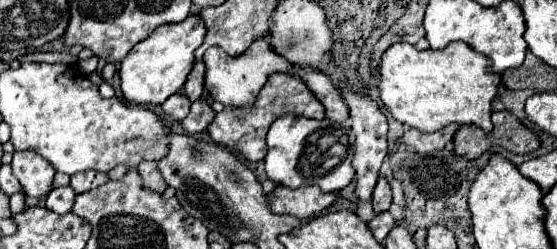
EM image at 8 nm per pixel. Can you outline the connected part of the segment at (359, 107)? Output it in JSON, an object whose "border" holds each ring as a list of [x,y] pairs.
{"border":[[[344,94],[344,100],[350,108],[350,118],[352,118],[352,132],[356,136],[356,144],[354,144],[354,158],[352,158],[352,166],[356,170],[354,182],[356,182],[356,198],[360,202],[368,202],[372,196],[372,190],[376,186],[378,174],[380,174],[380,166],[388,154],[386,148],[386,132],[388,132],[388,124],[386,124],[386,116],[380,112],[380,108],[376,106],[376,102],[364,98],[364,96],[356,96],[356,94]]]}

